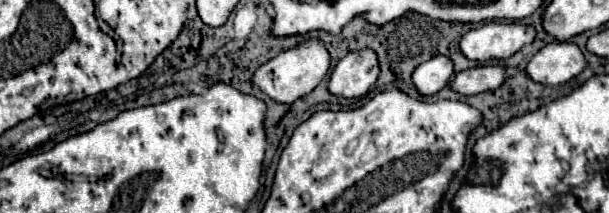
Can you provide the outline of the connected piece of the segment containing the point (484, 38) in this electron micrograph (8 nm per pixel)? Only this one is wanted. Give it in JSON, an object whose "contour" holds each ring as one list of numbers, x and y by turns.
{"contour":[[486,22,466,32,460,40,460,48,466,58,476,62,502,60,518,52,524,44,530,44,534,38,536,30,532,26]]}

